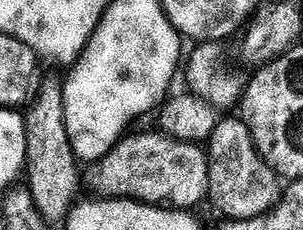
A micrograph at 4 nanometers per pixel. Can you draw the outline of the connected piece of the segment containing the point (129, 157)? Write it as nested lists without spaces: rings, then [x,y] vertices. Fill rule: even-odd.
[[[155,133],[155,135],[128,134],[109,154],[101,157],[96,163],[90,164],[85,171],[85,187],[92,191],[92,196],[99,199],[134,199],[136,203],[152,205],[170,205],[175,209],[195,209],[203,198],[207,199],[209,183],[209,165],[207,152],[200,144],[186,143],[171,139],[170,136]]]

